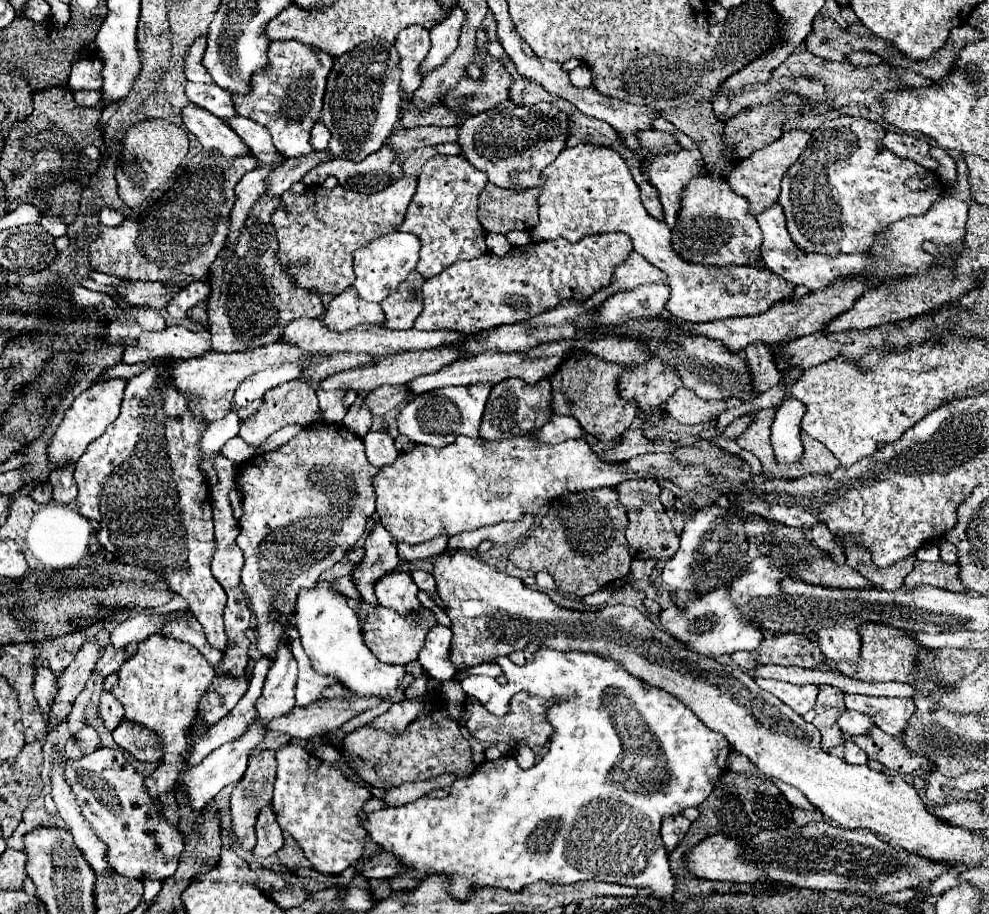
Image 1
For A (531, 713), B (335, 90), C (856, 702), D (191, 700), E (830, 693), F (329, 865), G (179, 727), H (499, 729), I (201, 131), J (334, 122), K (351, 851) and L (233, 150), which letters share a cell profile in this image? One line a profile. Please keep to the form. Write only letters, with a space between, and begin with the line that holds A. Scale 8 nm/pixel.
A H
B J
C
D G
E
F K
I L

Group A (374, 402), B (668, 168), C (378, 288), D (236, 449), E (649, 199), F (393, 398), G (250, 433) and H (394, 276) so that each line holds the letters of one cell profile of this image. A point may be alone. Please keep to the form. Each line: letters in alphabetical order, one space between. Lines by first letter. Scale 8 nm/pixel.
A F
B
C H
D
E
G

